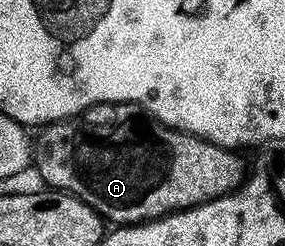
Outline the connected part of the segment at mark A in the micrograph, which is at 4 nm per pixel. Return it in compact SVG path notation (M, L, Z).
M111 103L93 105L77 117L55 121L43 128L32 145L32 161L38 173L54 191L71 193L88 203L107 222L118 227L156 221L169 213L179 213L193 205L203 205L226 193L232 193L248 176L245 165L233 149L213 145L191 133L171 129L149 116L140 105Z

